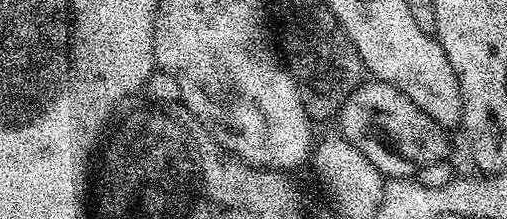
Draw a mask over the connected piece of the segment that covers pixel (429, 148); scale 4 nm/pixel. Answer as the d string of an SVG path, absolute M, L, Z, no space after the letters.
M362 83L341 107L340 135L361 150L385 178L405 178L410 175L409 168L429 168L439 163L449 152L446 129L419 110L394 84L372 83Z

